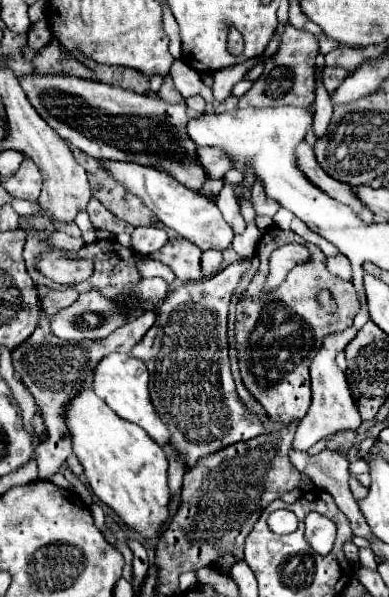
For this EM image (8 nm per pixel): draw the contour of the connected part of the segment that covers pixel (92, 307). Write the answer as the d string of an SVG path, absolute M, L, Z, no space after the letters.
M89 291L79 295L71 307L51 315L49 323L55 337L65 341L81 341L107 337L119 325L125 325L127 317L99 291Z

